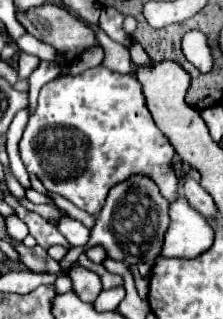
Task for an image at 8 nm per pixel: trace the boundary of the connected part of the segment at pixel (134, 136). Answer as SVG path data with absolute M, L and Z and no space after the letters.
M24 34L22 38L16 40L18 48L38 56L40 60L54 60L62 68L60 76L42 86L40 96L38 96L38 108L30 116L28 126L24 130L24 136L20 140L20 156L28 172L34 172L46 190L58 192L60 196L68 198L72 204L76 204L80 210L96 216L100 208L104 206L108 190L116 184L126 180L130 174L148 174L158 186L162 196L166 196L170 202L176 198L176 192L180 192L178 178L170 170L172 158L174 158L174 148L168 142L168 138L156 128L150 112L144 106L144 96L142 88L132 78L132 74L118 74L108 68L96 66L92 70L86 70L78 76L70 76L68 66L64 66L64 60L56 56L56 50L40 40L36 40L30 34Z

